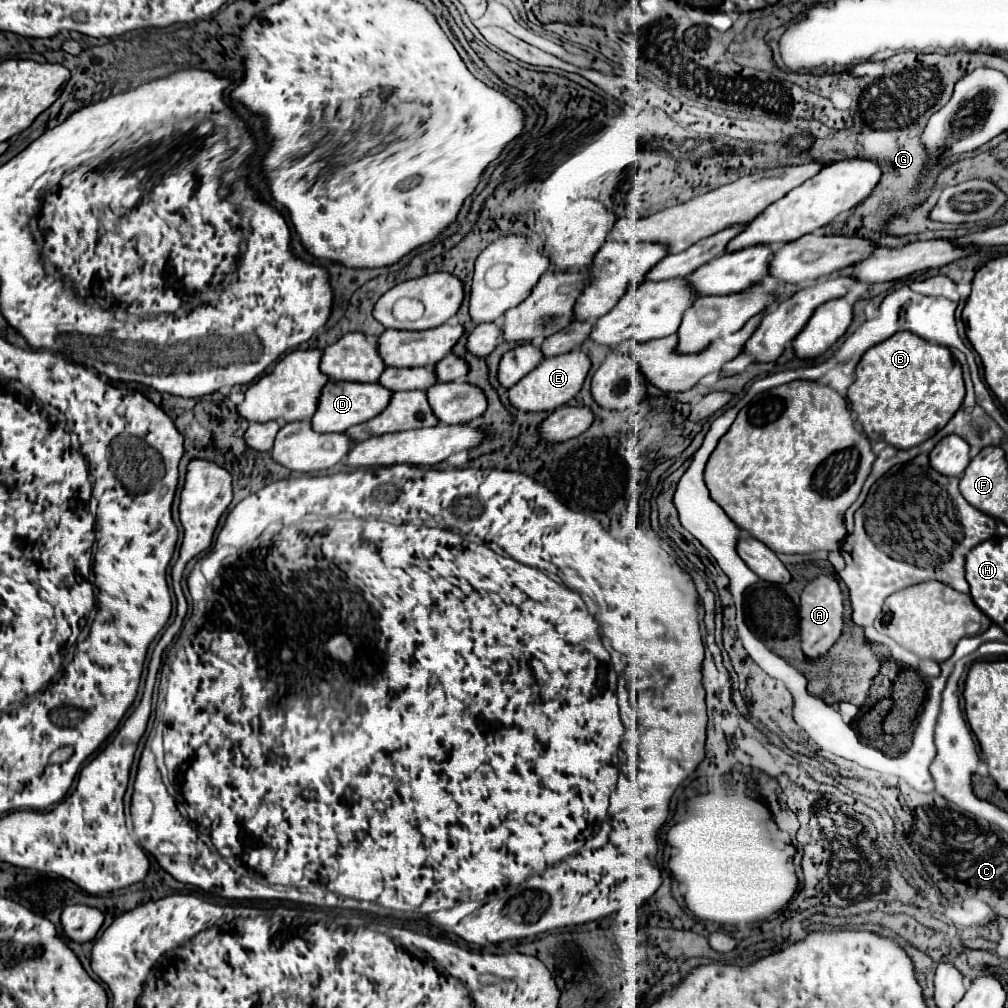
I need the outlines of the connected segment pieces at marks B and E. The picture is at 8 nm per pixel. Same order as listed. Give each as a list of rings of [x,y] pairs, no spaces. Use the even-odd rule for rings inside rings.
[[[897,332],[871,346],[855,368],[855,382],[847,398],[869,440],[883,440],[895,448],[913,448],[941,430],[965,396],[961,364],[949,348],[925,342],[911,332]]]
[[[571,350],[567,354],[561,354],[559,358],[547,358],[541,360],[527,376],[523,376],[515,386],[509,388],[509,402],[513,408],[523,412],[543,412],[543,410],[555,410],[567,400],[571,400],[583,386],[587,372],[591,364],[587,354],[579,350]]]

